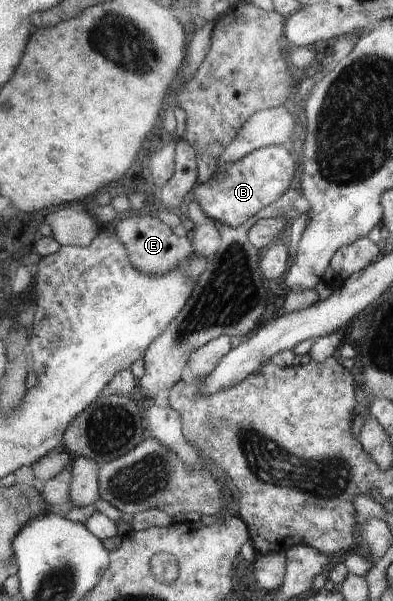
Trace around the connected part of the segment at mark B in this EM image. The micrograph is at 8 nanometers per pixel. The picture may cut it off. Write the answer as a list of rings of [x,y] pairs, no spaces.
[[[273,145],[263,147],[247,155],[245,159],[227,165],[217,171],[217,177],[212,177],[207,183],[200,183],[193,191],[203,211],[213,217],[215,222],[225,223],[238,228],[245,225],[249,217],[279,201],[289,189],[293,175],[298,167],[296,154],[289,145]]]

